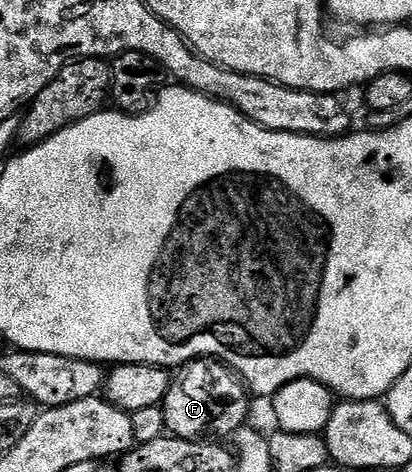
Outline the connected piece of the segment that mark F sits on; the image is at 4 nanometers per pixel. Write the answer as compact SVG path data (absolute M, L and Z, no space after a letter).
M203 358L189 360L173 373L170 389L160 405L166 419L166 430L171 436L179 436L182 440L212 440L221 441L223 438L233 437L239 428L247 423L246 415L250 412L248 389L233 368L220 360Z

